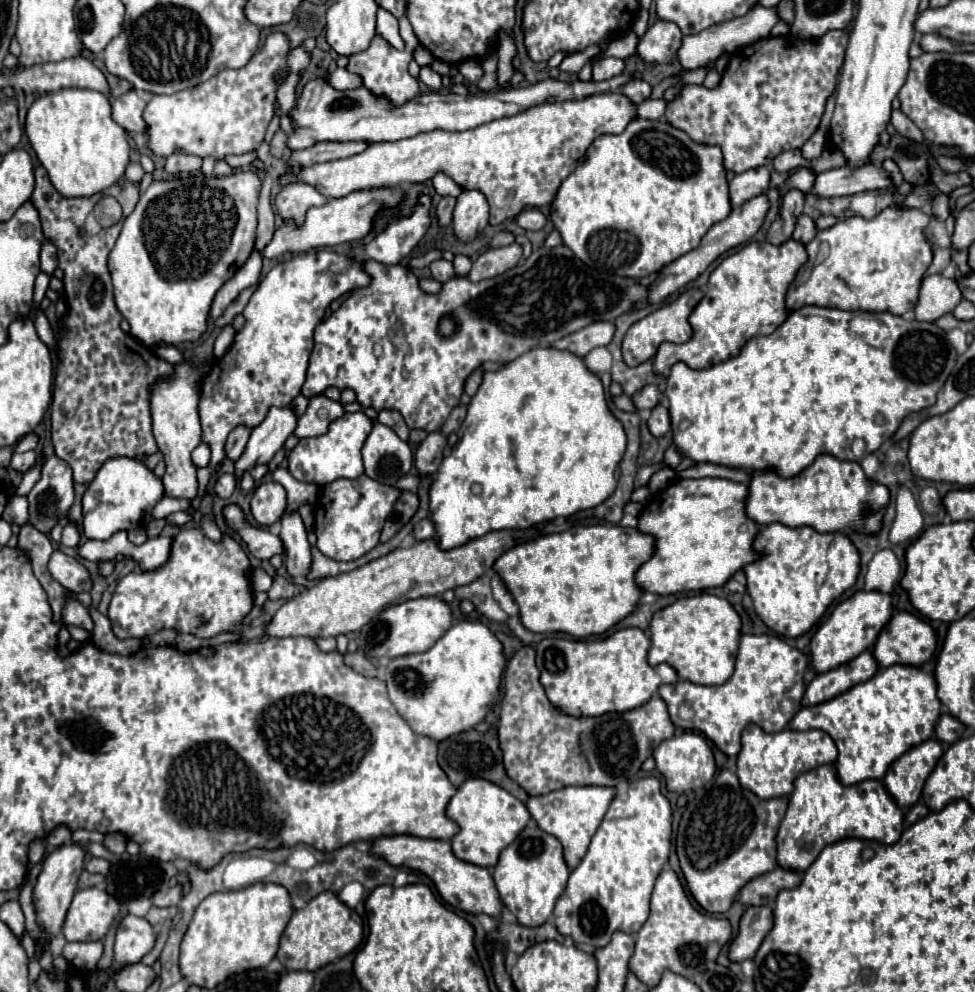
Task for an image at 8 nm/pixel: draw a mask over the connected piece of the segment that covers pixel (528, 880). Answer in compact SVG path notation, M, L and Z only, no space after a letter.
M530 822L522 834L500 854L498 866L494 868L494 882L500 900L516 914L522 926L542 926L554 912L556 900L564 894L570 868L564 862L562 844Z

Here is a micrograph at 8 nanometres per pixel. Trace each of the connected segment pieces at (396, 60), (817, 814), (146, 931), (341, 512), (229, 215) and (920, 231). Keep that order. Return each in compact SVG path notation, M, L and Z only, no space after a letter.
M376 36L370 42L368 50L350 56L348 70L354 70L356 74L360 74L364 80L364 86L368 90L374 90L374 94L390 94L390 98L394 98L394 102L406 102L406 98L414 98L414 94L418 94L418 90L420 90L418 80L408 74L410 60L412 60L412 52L396 50L382 36Z
M834 764L818 766L800 774L794 782L794 792L776 836L778 864L786 870L802 874L828 844L844 838L894 844L898 842L902 830L902 810L898 808L882 780L864 780L854 786L844 786L838 780Z
M128 914L118 930L114 944L114 972L124 970L130 964L140 962L156 944L156 932L146 918Z
M366 474L354 478L354 480L338 480L332 484L326 484L322 488L320 498L314 504L314 534L316 534L316 548L332 558L332 560L356 560L362 554L370 552L378 542L380 542L380 534L382 534L382 526L394 506L394 498L398 498L398 490L394 490L392 486L386 486L382 482L376 482L372 478L368 478Z
M234 170L228 176L206 176L202 172L180 174L170 180L154 180L148 186L138 200L136 210L124 220L122 232L108 258L116 306L130 322L130 334L134 338L146 346L180 344L200 338L206 330L214 294L234 276L254 250L260 188L262 182L256 170Z
M888 206L872 220L864 220L860 216L848 216L836 222L836 226L818 232L816 238L806 244L810 258L806 268L810 268L810 274L804 278L806 282L796 282L796 286L788 290L786 296L788 310L798 310L802 306L814 304L814 306L834 306L842 310L892 312L896 316L910 312L918 302L918 292L924 272L932 262L932 246L926 238L926 230L932 218L934 216L924 210L916 208L898 210L894 206Z

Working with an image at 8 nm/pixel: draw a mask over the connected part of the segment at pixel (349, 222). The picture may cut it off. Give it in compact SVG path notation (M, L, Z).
M378 188L378 190L360 190L348 194L344 198L334 198L324 206L310 208L304 224L296 224L294 220L284 220L268 240L268 244L260 250L262 258L276 258L286 252L308 252L312 248L322 246L338 246L354 240L362 240L372 230L372 220L382 206L396 206L402 200L402 190L398 188Z

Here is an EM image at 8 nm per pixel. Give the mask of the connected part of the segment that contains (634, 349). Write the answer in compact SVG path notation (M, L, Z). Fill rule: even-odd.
M690 288L686 292L682 292L674 302L654 310L652 314L648 314L646 318L638 320L634 326L630 326L630 330L626 332L624 344L622 344L622 354L624 354L624 362L634 368L650 358L656 356L656 350L662 342L688 342L692 338L692 326L688 322L688 316L692 314L692 310L696 308L696 304L702 300L702 292L698 288Z

